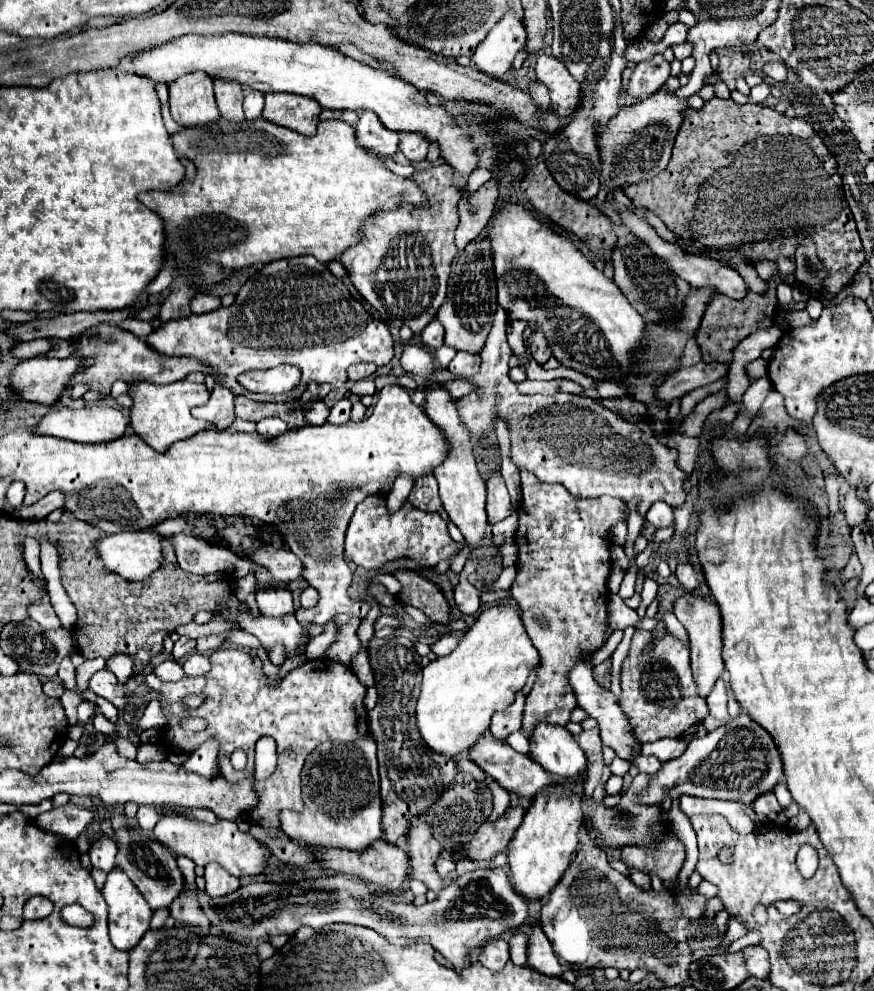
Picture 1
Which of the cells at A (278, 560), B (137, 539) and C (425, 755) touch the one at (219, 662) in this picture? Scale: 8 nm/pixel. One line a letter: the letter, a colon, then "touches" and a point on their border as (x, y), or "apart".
A: apart
B: apart
C: touches (368, 723)

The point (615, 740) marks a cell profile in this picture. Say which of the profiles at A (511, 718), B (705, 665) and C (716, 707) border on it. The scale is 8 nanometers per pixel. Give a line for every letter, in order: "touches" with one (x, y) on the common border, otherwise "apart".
A: apart
B: apart
C: apart

